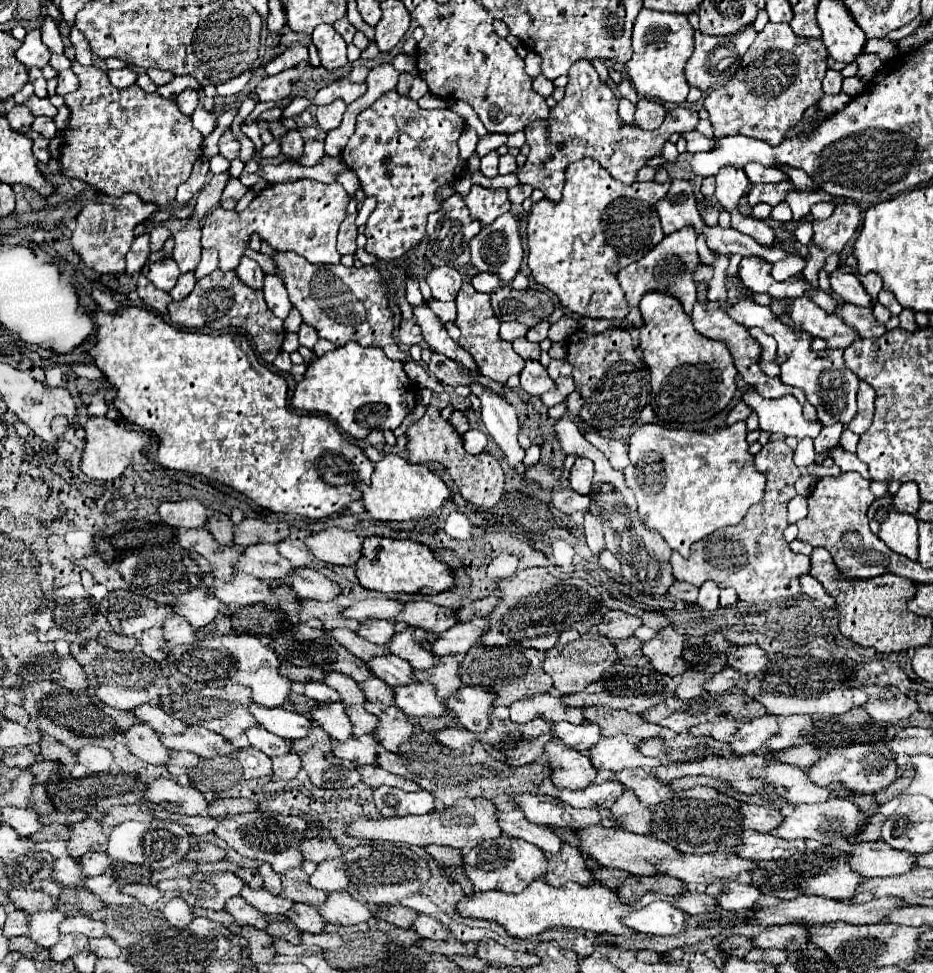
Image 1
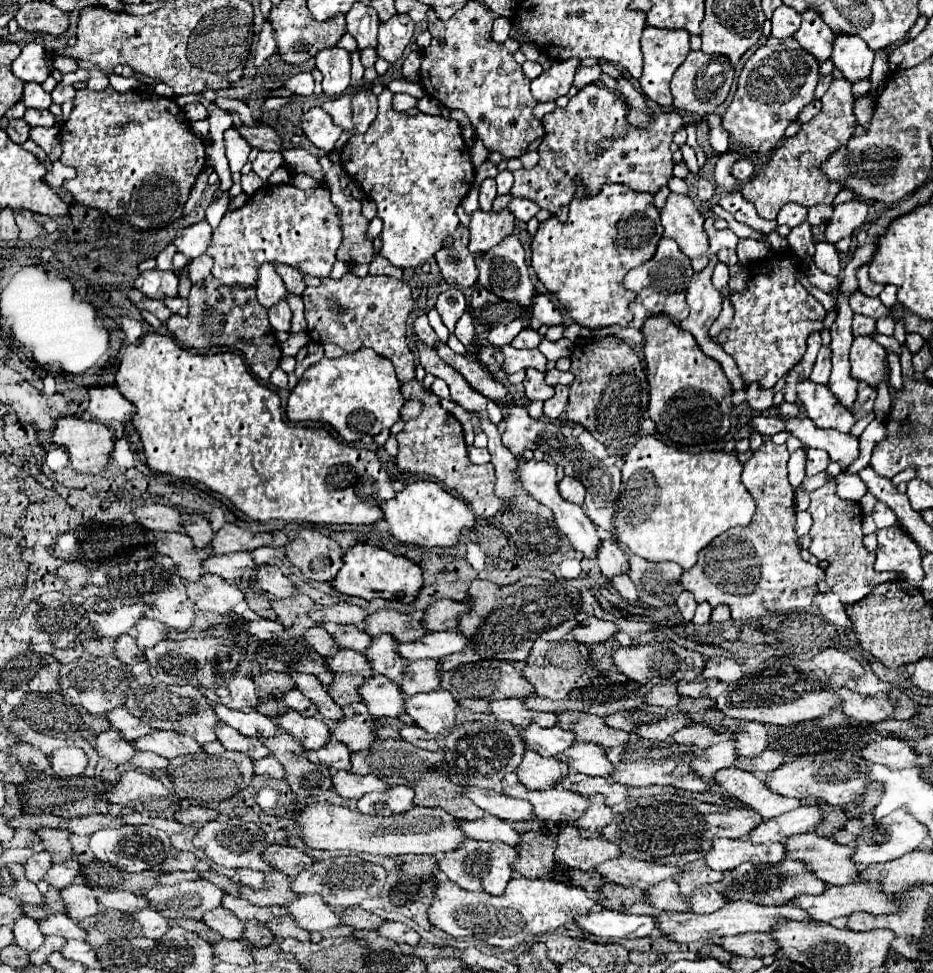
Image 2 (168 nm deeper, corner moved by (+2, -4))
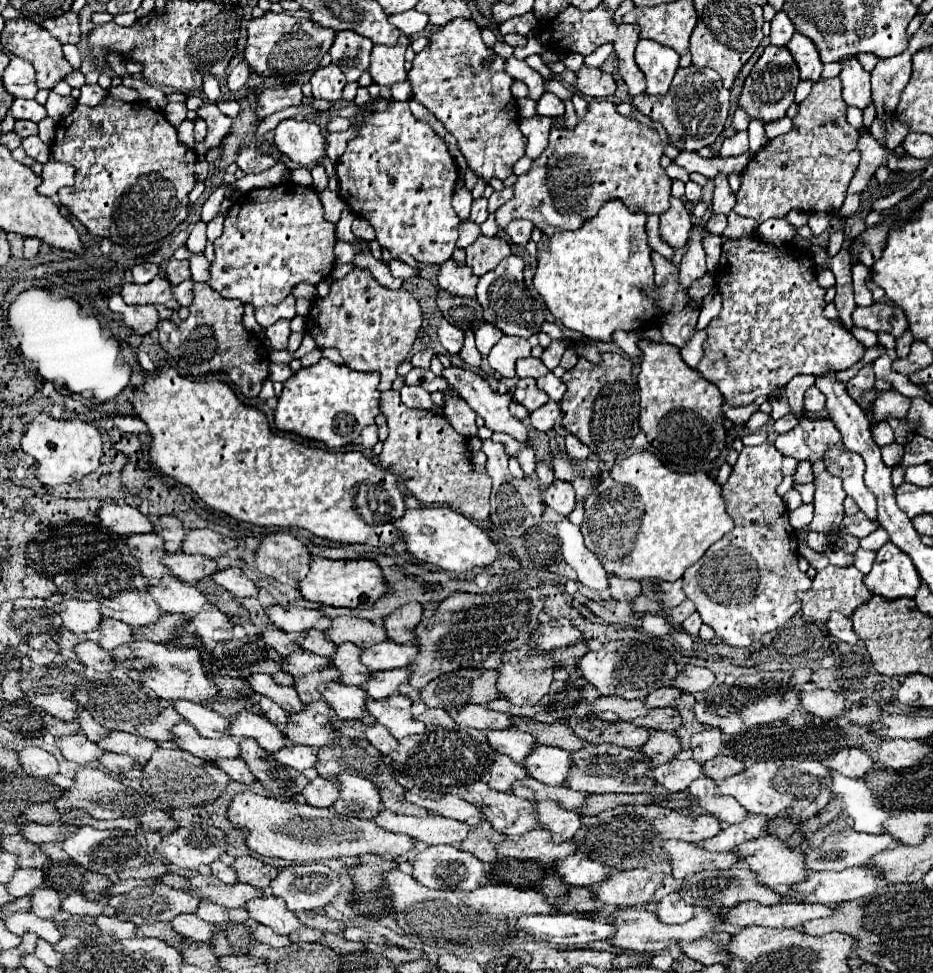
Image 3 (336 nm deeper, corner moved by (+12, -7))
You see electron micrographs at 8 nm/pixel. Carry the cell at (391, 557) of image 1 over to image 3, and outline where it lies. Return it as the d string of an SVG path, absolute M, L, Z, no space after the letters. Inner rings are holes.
M312 558L310 572L304 580L296 584L300 596L310 602L318 602L324 606L336 608L370 608L388 586L382 580L380 566L372 560L328 560L328 558Z

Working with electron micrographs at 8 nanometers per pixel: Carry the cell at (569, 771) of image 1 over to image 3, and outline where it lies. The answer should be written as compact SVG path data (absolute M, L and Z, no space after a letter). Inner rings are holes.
M496 756L496 760L490 764L488 768L488 786L496 788L498 792L508 792L510 786L516 780L522 780L526 776L526 770L516 764L514 760L510 760L508 756Z

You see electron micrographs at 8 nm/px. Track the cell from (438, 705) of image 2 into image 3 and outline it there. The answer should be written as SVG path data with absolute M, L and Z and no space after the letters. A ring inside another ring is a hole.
M394 694L384 700L368 700L366 710L368 716L388 728L388 732L398 740L424 732L424 724L412 718L412 702L402 694Z

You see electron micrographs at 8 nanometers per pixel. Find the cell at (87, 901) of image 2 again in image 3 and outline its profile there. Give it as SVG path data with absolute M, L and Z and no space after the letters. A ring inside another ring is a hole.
M52 888L36 890L30 896L32 896L30 912L34 912L40 918L52 920L54 918L54 912L60 910L60 894L56 890L52 890Z

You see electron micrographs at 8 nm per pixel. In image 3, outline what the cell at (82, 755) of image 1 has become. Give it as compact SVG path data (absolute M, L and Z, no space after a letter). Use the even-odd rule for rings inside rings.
M28 746L24 750L18 752L18 760L24 766L24 772L28 776L38 776L38 778L48 778L52 774L58 772L58 762L52 754L48 754L46 750Z

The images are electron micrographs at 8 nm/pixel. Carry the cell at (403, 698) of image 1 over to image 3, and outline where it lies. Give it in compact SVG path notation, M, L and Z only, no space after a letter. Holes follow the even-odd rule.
M326 682L320 684L320 694L342 720L358 720L366 716L366 692L360 686Z

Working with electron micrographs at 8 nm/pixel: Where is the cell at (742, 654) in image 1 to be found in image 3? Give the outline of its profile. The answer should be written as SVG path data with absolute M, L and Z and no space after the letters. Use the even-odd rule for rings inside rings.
M684 666L678 676L672 680L672 688L678 688L682 692L694 694L694 692L704 692L714 684L716 676L708 668L698 668L698 666Z

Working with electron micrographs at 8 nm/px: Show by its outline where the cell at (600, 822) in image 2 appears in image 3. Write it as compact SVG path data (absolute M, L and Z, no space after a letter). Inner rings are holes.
M552 800L536 802L536 818L540 824L552 832L554 844L572 840L574 832L580 828L580 816L572 810L564 810Z

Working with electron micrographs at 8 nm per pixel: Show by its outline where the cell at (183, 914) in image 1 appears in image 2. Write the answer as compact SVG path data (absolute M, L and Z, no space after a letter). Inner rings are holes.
M152 907L134 913L134 919L140 921L144 929L144 937L150 937L150 939L160 939L168 931L168 923L170 923L166 917L162 917L162 913L158 913Z

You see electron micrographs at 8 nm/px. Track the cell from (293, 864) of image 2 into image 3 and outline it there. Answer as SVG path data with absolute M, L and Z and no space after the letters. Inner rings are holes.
M240 856L232 862L232 870L238 874L238 882L250 884L258 890L266 890L270 880L278 874L278 868L272 868L268 864L262 864L260 860L252 856Z

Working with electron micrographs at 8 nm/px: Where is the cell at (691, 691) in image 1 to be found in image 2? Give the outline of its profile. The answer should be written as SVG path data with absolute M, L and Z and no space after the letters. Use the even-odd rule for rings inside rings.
M676 681L666 683L666 685L654 685L646 693L648 695L646 703L650 703L650 705L662 705L662 707L676 707L682 701L682 697L678 695L676 687L678 687Z

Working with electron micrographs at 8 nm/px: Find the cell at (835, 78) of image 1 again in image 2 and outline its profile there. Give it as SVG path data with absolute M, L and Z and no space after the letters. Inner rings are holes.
M834 79L828 91L824 93L822 111L804 123L800 131L788 139L774 151L774 155L768 159L768 163L742 185L742 195L746 201L754 203L756 211L764 219L774 219L782 205L786 203L798 203L804 207L812 205L832 205L836 193L842 189L840 183L830 183L822 171L820 163L828 159L828 155L838 149L840 145L846 145L850 135L854 133L854 113L852 103L854 95L850 91L850 81L846 79Z

